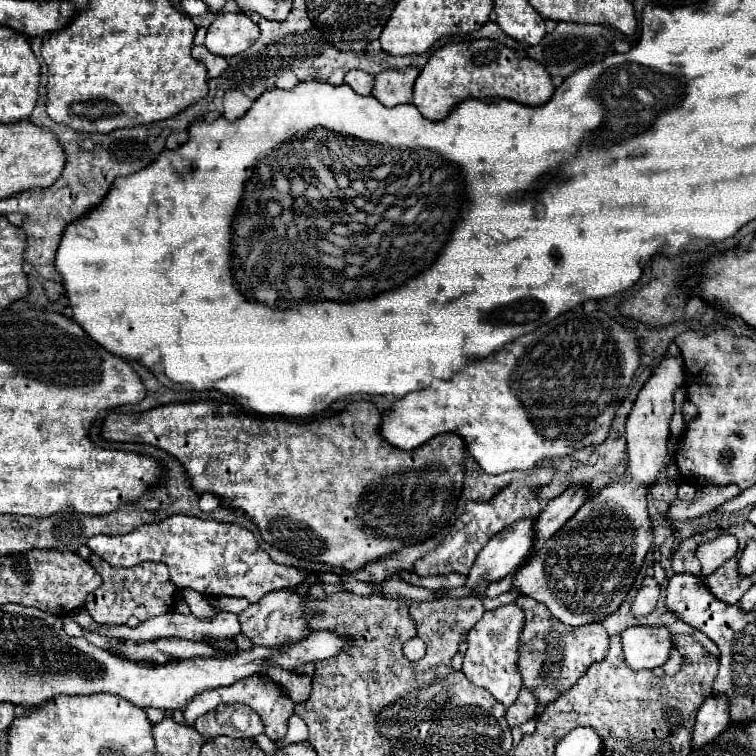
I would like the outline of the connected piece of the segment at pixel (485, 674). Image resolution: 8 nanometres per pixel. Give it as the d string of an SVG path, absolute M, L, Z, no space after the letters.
M512 601L494 611L486 611L484 617L468 633L468 649L464 653L462 673L478 687L490 691L496 701L510 707L516 701L516 693L522 687L518 671L518 639L524 629L524 611Z

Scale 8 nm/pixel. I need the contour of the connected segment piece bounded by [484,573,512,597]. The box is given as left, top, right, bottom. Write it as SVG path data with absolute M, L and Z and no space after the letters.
M512 573L508 577L500 579L500 581L492 581L484 593L486 593L486 597L498 597L498 595L502 595L502 593L508 591L510 583L512 583Z

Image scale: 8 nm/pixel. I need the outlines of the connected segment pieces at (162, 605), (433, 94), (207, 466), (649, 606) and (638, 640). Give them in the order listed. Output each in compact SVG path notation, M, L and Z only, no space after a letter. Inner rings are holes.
M94 553L90 555L88 563L100 573L104 579L102 585L86 597L84 609L90 613L94 621L112 621L112 623L126 623L128 617L136 617L140 621L146 621L150 617L162 615L172 611L172 597L174 597L174 587L168 579L168 567L164 563L144 563L136 567L110 567L106 561L96 557Z
M480 39L470 45L468 51L460 51L456 45L444 45L432 53L426 67L414 85L414 105L418 111L430 119L444 119L458 103L470 97L502 97L508 101L516 101L522 105L538 107L544 105L554 95L554 85L538 61L530 57L518 57L512 49L490 41ZM468 53L468 55L464 55Z
M200 399L200 401L188 401L188 403L168 403L168 405L154 407L150 411L144 411L144 413L108 413L106 419L102 421L100 435L102 435L104 441L146 443L146 445L154 445L158 449L166 449L174 459L178 459L182 463L186 475L190 477L190 485L196 493L212 493L228 509L244 511L248 517L254 519L254 523L258 525L258 529L264 537L264 541L270 543L272 547L276 547L280 551L286 551L286 553L290 553L298 559L306 559L306 561L314 561L314 563L328 563L328 565L342 567L342 569L360 569L360 565L366 565L368 561L376 561L380 557L386 557L388 553L394 553L396 549L416 545L416 543L422 543L422 541L438 535L444 529L444 523L448 525L448 519L456 511L456 503L458 503L458 497L462 493L462 479L464 479L462 461L464 461L464 455L466 455L466 449L464 449L464 443L458 435L454 435L454 433L436 435L430 441L426 441L424 445L420 445L412 451L404 451L404 449L398 449L398 447L386 443L382 439L382 435L378 435L380 421L382 421L382 415L368 401L350 403L340 413L336 413L332 417L324 417L324 419L276 421L276 419L256 419L256 417L246 415L240 409L230 411L230 407L226 409L226 405L220 405L220 403L208 401L208 399Z
M646 577L642 589L638 591L638 597L636 597L634 605L632 605L632 615L634 617L644 617L644 615L652 613L656 603L658 603L658 599L660 599L658 581L654 577Z
M638 625L622 633L624 655L630 669L656 669L662 667L674 647L672 633L666 627Z

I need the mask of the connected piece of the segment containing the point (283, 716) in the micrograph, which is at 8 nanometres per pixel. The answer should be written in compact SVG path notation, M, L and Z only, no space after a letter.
M254 677L256 681L238 681L230 687L214 689L212 697L222 699L220 703L244 703L252 707L262 723L264 733L272 741L284 739L288 731L288 719L294 713L294 701L272 681L266 681L264 677Z

